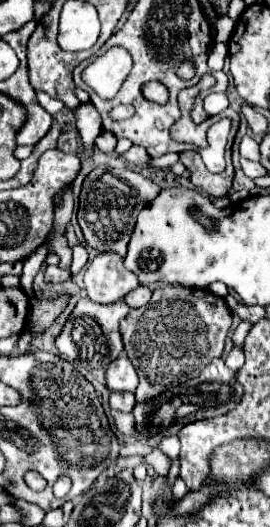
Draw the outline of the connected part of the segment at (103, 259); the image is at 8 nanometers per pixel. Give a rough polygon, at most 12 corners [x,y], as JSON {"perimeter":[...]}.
{"perimeter":[[117,253],[85,271],[87,297],[115,303],[139,287]]}

